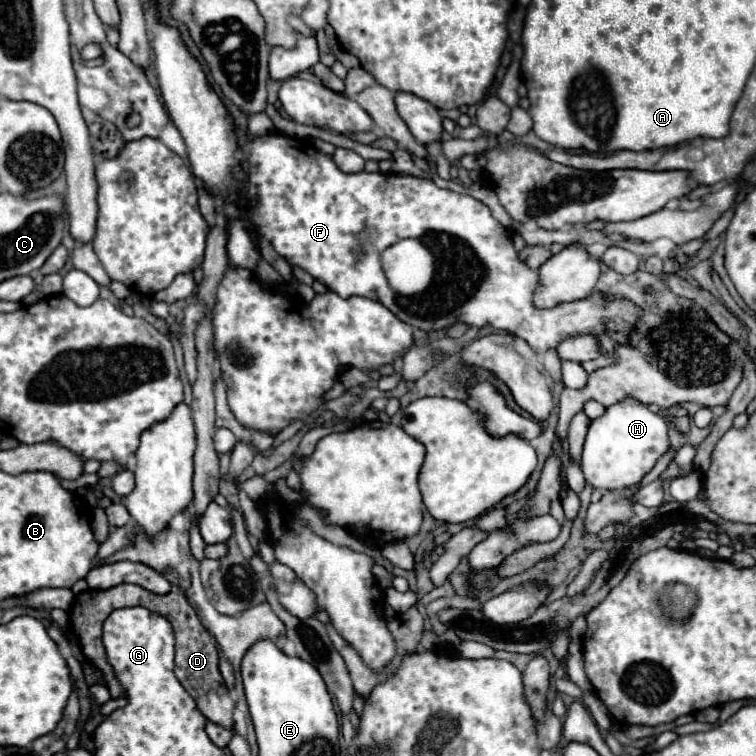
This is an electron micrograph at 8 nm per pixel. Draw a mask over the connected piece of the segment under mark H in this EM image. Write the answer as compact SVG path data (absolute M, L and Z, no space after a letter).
M624 399L606 409L606 413L590 423L584 451L582 471L586 483L594 489L626 489L636 485L668 451L668 423L652 413L636 399Z

